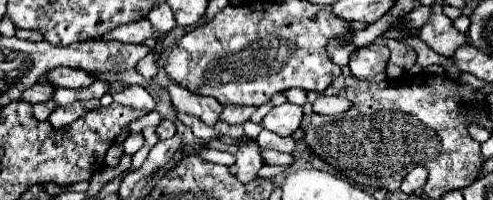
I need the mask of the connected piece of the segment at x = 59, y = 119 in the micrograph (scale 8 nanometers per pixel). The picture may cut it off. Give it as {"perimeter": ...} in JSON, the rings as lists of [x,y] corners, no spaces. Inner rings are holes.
{"perimeter":[[[90,99],[90,101],[74,101],[70,105],[62,105],[62,107],[56,107],[52,111],[52,115],[48,117],[48,121],[52,123],[52,127],[56,129],[64,129],[66,125],[72,125],[78,117],[86,115],[88,111],[92,111],[94,107],[98,107],[100,101],[98,99]]]}

